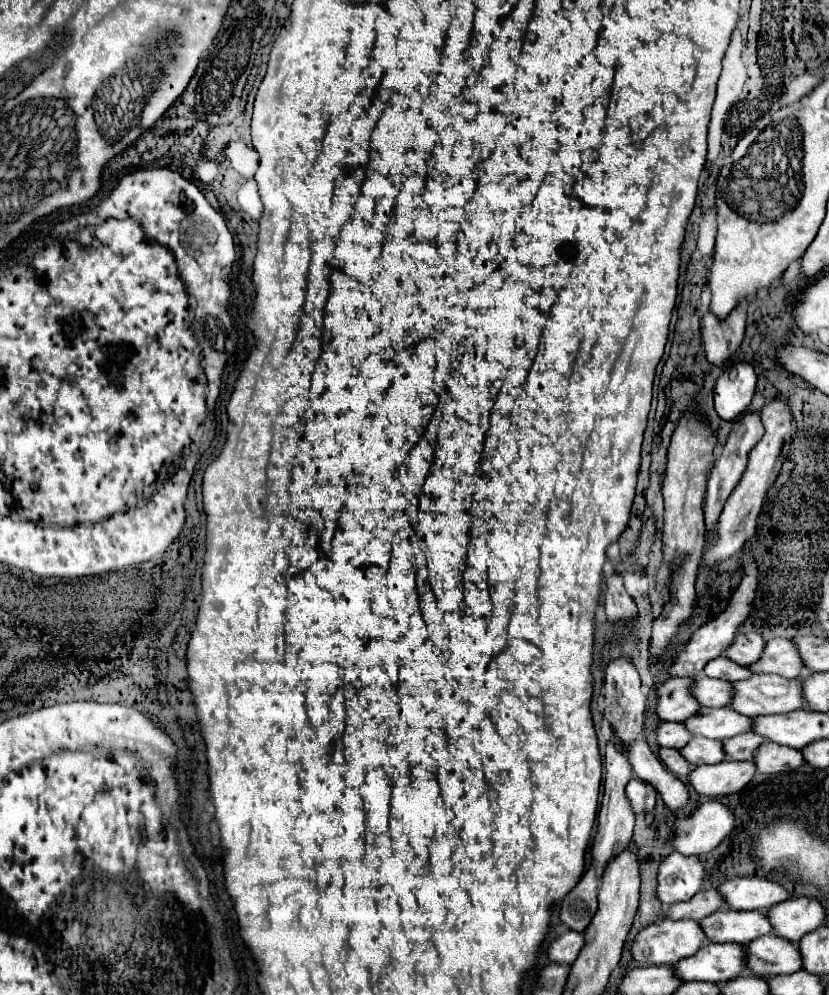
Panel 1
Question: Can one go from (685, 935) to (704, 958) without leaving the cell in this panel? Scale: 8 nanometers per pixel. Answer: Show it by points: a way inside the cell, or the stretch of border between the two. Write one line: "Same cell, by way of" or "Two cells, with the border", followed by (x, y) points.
Two cells, with the border (674, 966), (681, 959), (691, 957), (691, 955), (697, 953), (708, 940)

